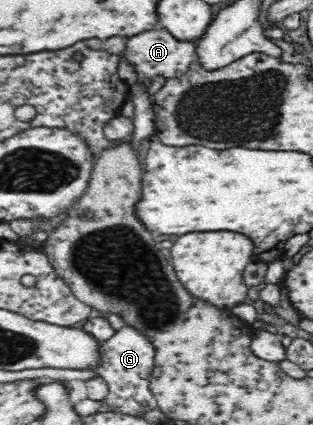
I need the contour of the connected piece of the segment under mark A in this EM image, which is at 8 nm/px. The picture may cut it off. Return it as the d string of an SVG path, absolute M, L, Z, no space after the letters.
M155 27L150 31L143 31L138 35L128 38L126 49L122 56L135 67L139 81L150 83L150 79L156 75L162 75L167 79L182 75L189 68L190 63L197 57L197 42L184 42L174 38L167 29Z

